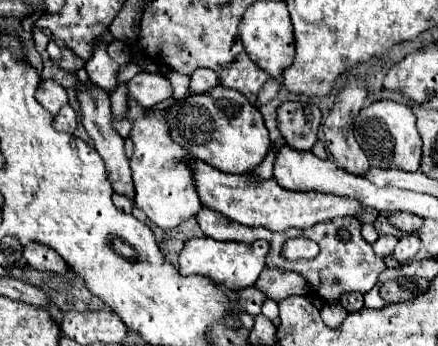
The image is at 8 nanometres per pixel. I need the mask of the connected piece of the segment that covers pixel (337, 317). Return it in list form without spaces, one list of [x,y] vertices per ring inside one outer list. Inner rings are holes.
[[[331,302],[327,306],[323,306],[321,310],[321,316],[323,316],[323,322],[331,328],[339,326],[343,320],[345,320],[345,308],[339,304],[339,302]]]

